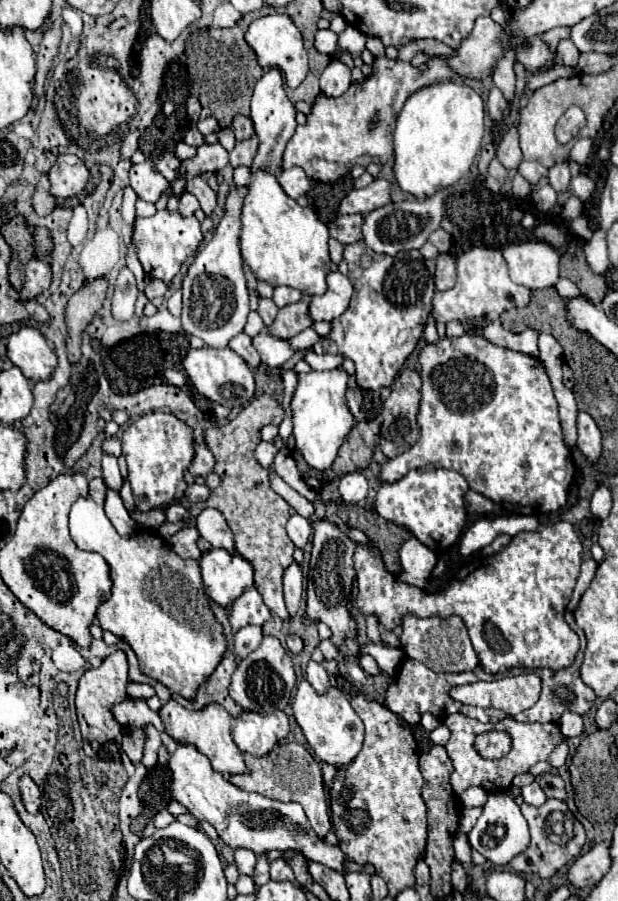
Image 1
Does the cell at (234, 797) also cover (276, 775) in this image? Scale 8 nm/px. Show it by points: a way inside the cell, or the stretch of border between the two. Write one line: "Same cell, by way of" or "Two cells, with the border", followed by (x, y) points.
Two cells, with the border (228, 778), (234, 786), (246, 792), (261, 794), (266, 798), (279, 800), (280, 802), (297, 802), (301, 804), (308, 820)

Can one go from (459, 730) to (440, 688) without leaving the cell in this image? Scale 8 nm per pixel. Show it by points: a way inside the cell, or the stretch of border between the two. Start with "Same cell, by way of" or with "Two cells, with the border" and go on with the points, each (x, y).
Two cells, with the border (443, 721), (448, 716), (457, 713), (465, 714), (466, 716), (479, 720), (483, 723), (498, 723), (508, 718)

